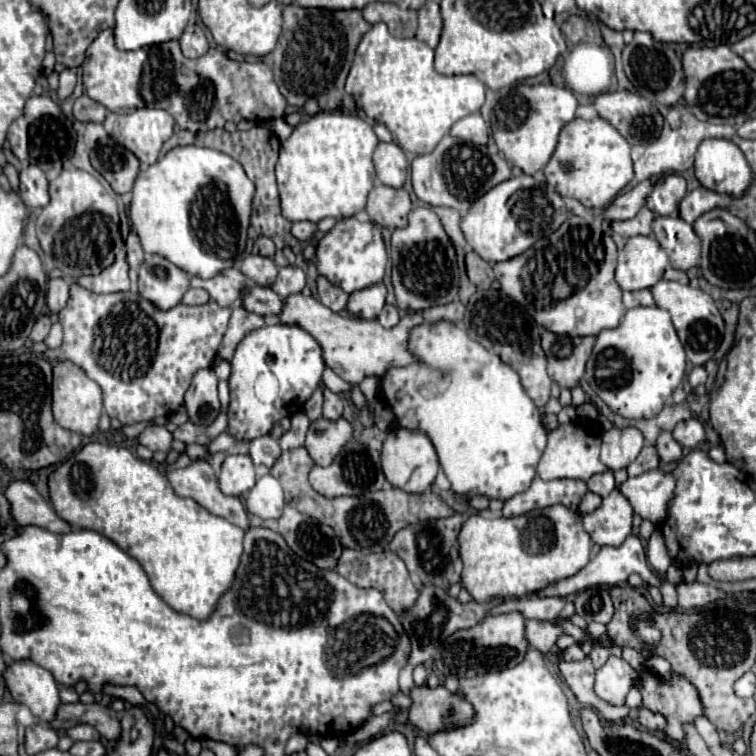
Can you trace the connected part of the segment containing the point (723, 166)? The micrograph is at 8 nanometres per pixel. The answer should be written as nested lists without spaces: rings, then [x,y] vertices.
[[[705,139],[695,155],[695,177],[711,191],[741,197],[753,175],[743,151],[729,139]]]

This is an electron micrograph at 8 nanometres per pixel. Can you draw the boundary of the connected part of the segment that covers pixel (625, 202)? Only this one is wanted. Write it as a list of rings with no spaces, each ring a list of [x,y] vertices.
[[[647,179],[647,181],[639,183],[637,187],[633,187],[631,191],[621,193],[619,197],[615,197],[613,205],[603,211],[601,219],[607,219],[607,221],[633,219],[633,215],[637,215],[637,211],[645,205],[645,199],[651,191],[653,191],[653,181]]]

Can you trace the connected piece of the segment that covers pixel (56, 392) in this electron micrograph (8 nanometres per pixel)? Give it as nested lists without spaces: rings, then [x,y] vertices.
[[[61,361],[55,363],[51,393],[53,393],[53,415],[63,429],[69,429],[81,435],[93,435],[97,431],[99,417],[103,411],[101,387],[95,381],[91,381],[85,375],[85,371],[81,371],[81,367],[77,367],[75,363],[61,363]]]

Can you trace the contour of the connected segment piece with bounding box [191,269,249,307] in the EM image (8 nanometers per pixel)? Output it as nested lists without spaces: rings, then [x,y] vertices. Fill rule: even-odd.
[[[225,269],[207,281],[203,281],[199,277],[191,277],[191,287],[201,287],[201,289],[209,291],[211,299],[215,303],[219,303],[221,307],[231,307],[243,299],[245,287],[249,287],[249,281],[241,271]]]

